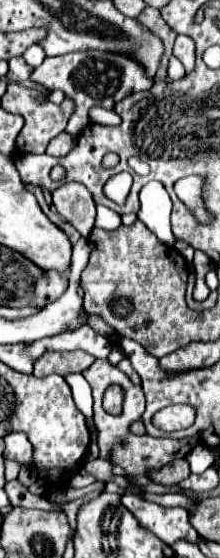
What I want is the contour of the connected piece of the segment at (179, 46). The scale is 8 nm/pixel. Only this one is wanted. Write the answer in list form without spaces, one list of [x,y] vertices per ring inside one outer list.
[[[180,34],[174,44],[174,56],[184,64],[186,70],[192,70],[192,66],[194,66],[194,40],[190,36]]]

